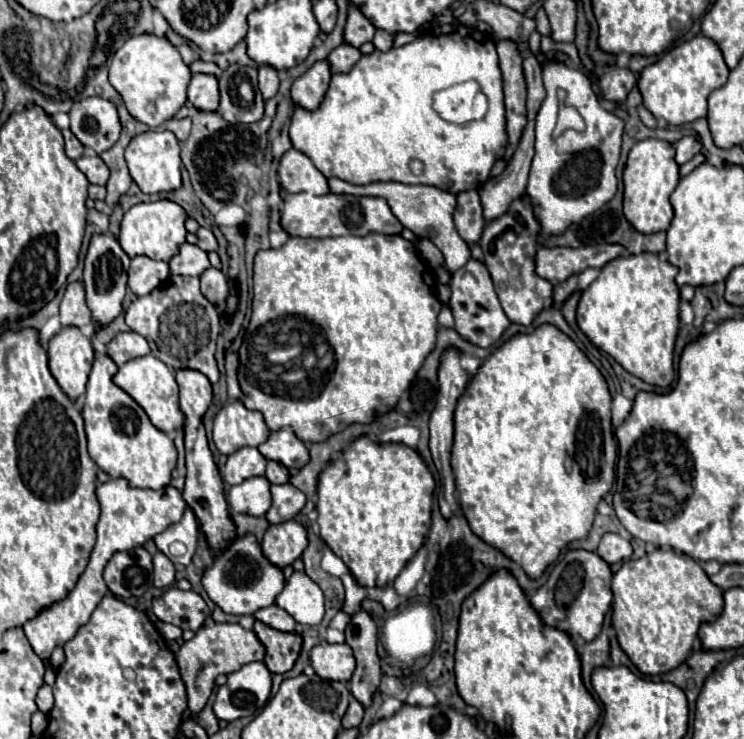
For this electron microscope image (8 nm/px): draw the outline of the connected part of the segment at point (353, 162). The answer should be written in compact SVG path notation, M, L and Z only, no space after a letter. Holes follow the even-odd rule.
M441 25L441 27L435 27L431 29L429 35L423 35L419 39L415 39L413 43L409 45L403 45L399 49L391 49L387 53L381 53L381 51L373 51L371 55L363 55L359 59L359 63L351 69L351 73L347 75L333 75L331 77L331 85L329 85L329 91L323 99L323 103L319 105L317 111L305 111L301 107L295 107L295 113L293 113L293 119L291 119L291 143L297 151L301 151L303 155L307 155L313 165L325 175L325 177L339 177L347 183L353 183L353 185L369 185L369 183L375 183L375 181L399 181L399 183L421 183L421 185L433 185L433 187L439 187L447 193L461 193L461 191L469 191L469 189L479 189L489 173L491 173L491 167L497 159L503 157L505 153L505 145L507 145L507 133L505 133L505 105L503 105L503 79L501 79L501 69L499 69L499 57L497 57L497 49L495 49L495 43L489 35L483 35L481 31L473 29L473 27L467 27L467 25ZM465 81L475 81L479 83L483 95L487 97L487 113L479 119L479 121L469 121L467 127L465 125L455 125L455 123L449 123L445 119L441 119L435 109L433 109L433 95L441 89L447 89L451 85L457 85L457 83L465 83ZM411 159L419 159L425 163L425 169L421 175L413 175L409 173L409 161Z

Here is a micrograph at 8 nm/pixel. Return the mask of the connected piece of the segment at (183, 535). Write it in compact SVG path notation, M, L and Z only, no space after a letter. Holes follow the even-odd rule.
M187 509L185 515L183 515L183 519L181 519L181 523L171 525L167 531L163 531L163 533L159 533L159 535L155 537L157 549L163 551L175 565L189 565L189 563L191 563L191 557L193 557L193 553L195 553L195 547L197 547L198 525L193 511ZM175 541L181 541L181 543L187 547L187 553L185 553L183 557L173 557L173 555L169 553L169 545L175 543Z

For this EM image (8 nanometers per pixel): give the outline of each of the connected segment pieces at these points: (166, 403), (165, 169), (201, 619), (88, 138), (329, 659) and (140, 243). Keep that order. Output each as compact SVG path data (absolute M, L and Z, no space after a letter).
M137 357L137 359L131 359L127 361L125 365L119 367L117 375L113 377L113 381L125 391L129 393L143 409L145 413L149 415L151 423L163 431L163 433L171 433L179 427L183 427L185 423L185 415L181 413L179 409L179 393L177 393L177 381L175 381L175 375L173 371L163 363L159 361L157 357Z
M147 131L129 143L125 149L125 161L129 165L133 181L143 193L161 193L175 191L181 187L181 155L179 141L171 131Z
M175 585L167 587L159 597L153 599L151 611L159 621L177 625L183 631L197 631L205 623L205 617L211 613L199 593L181 591Z
M87 97L77 101L71 111L71 131L85 145L103 153L111 149L121 133L117 109L111 101L101 97Z
M321 643L309 651L311 667L327 681L349 681L355 669L355 657L347 643Z
M167 199L133 205L121 219L119 245L129 257L147 255L157 261L169 261L173 255L177 255L177 249L185 243L185 235L187 235L185 219L187 219L185 209Z

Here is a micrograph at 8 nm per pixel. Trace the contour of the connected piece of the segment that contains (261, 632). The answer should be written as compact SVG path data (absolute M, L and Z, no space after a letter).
M255 621L255 633L267 649L263 663L271 673L287 673L299 657L301 637L297 633L281 633L263 621Z

